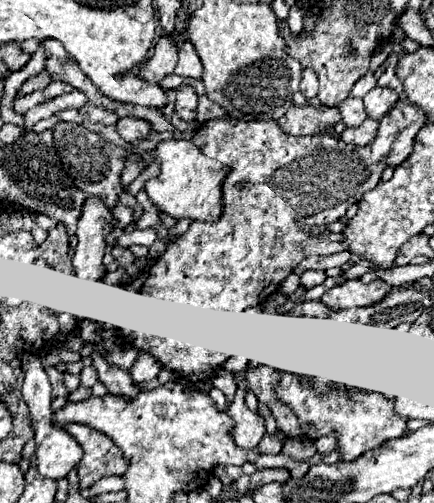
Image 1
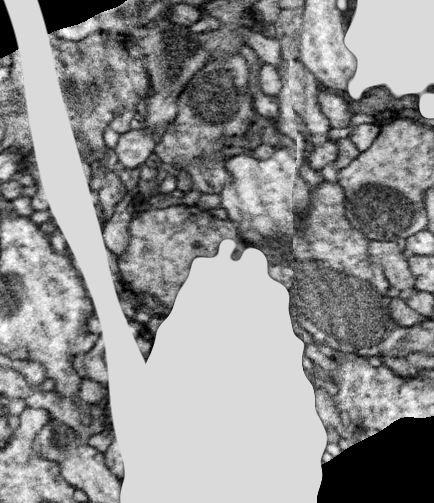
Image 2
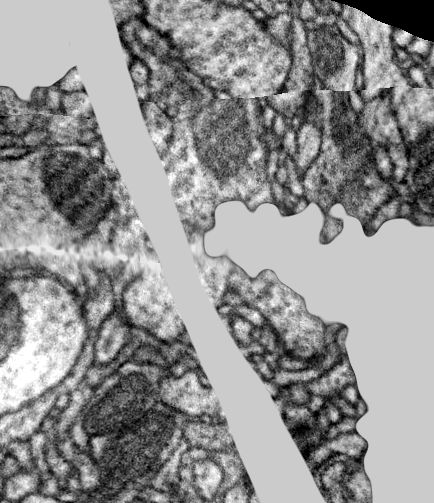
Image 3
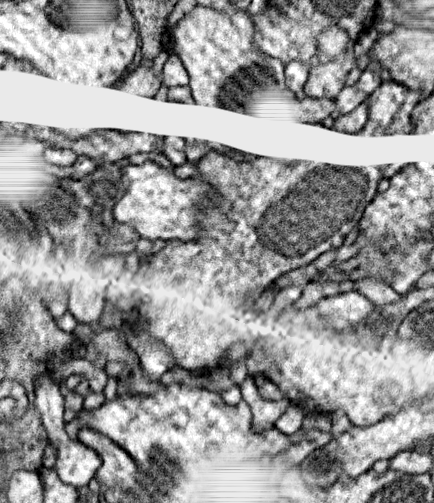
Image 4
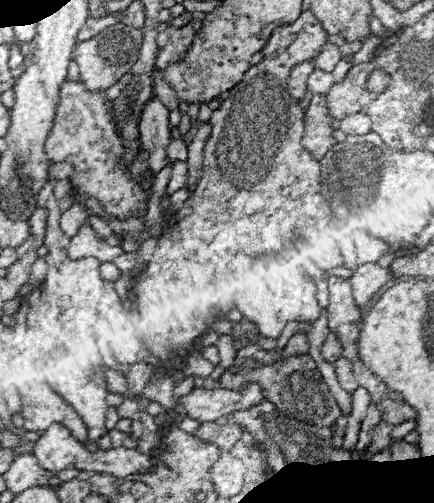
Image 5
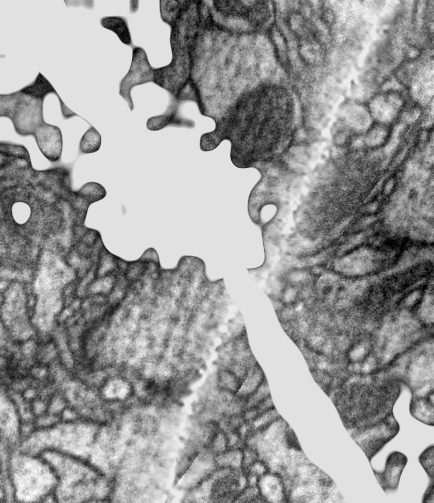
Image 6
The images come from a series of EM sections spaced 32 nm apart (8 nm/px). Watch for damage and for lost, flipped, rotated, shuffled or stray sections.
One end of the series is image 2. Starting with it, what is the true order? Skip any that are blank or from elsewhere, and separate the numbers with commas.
2, 4, 5, 1, 6, 3

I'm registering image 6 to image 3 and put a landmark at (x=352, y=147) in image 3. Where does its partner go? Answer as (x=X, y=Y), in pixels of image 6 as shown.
(x=366, y=311)

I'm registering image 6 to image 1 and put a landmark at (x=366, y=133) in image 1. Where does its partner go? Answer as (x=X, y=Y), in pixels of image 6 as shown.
(x=376, y=136)

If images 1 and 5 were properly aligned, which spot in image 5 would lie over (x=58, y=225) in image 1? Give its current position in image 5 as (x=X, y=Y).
(x=245, y=431)

